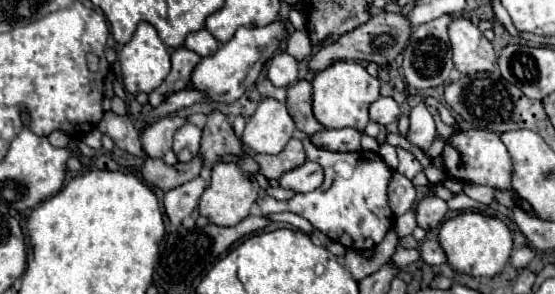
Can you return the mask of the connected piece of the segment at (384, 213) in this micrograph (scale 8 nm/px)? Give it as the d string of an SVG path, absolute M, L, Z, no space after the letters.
M310 135L304 137L306 157L318 163L324 169L322 187L312 193L298 193L282 205L266 205L266 197L258 201L258 207L264 215L290 211L312 223L314 229L320 229L332 241L342 243L354 251L368 251L382 243L384 235L392 227L394 213L388 207L388 183L392 177L392 169L384 163L378 153L372 151L356 151L356 153L336 153L318 147Z

